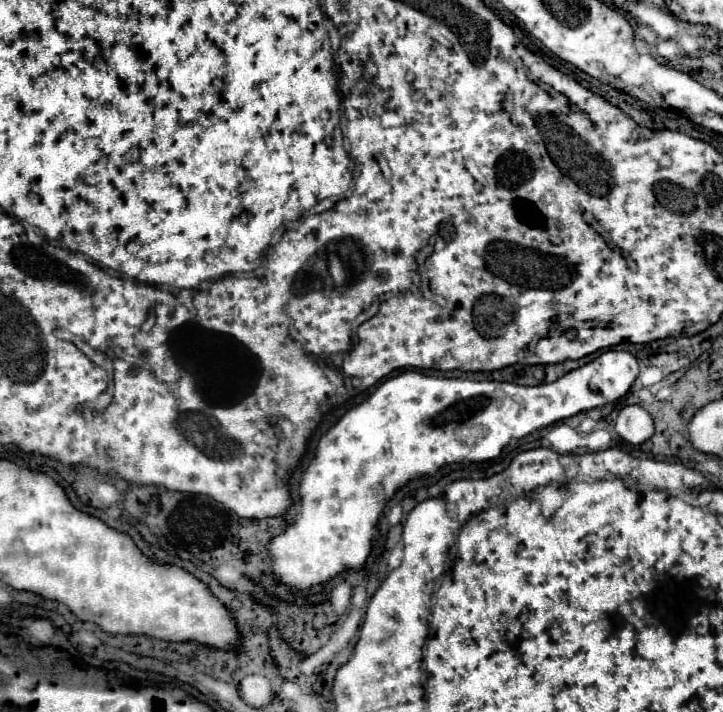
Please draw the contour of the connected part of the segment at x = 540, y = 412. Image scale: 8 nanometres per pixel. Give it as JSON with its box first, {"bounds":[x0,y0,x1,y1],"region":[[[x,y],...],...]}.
{"bounds":[270,349,638,593],"region":[[[610,349],[610,351],[604,351],[602,355],[598,355],[594,361],[588,361],[586,365],[582,365],[582,367],[578,367],[578,369],[562,375],[558,381],[554,381],[554,383],[542,383],[542,385],[534,385],[534,387],[524,387],[524,385],[516,385],[516,383],[498,383],[498,381],[493,380],[430,377],[430,375],[424,375],[415,369],[407,369],[404,373],[396,375],[396,377],[386,379],[382,385],[378,385],[378,389],[366,401],[362,401],[360,405],[356,405],[348,413],[344,413],[344,417],[326,435],[322,435],[322,439],[318,443],[316,457],[310,463],[310,467],[306,469],[306,473],[302,475],[302,481],[300,481],[300,497],[302,497],[300,513],[298,513],[296,521],[282,535],[278,535],[278,537],[274,537],[270,541],[270,555],[272,555],[276,579],[282,581],[282,583],[286,583],[290,589],[300,589],[302,593],[312,593],[312,591],[320,591],[322,583],[326,583],[330,577],[338,575],[346,567],[360,569],[364,565],[370,549],[372,549],[372,539],[378,535],[376,523],[378,523],[378,517],[382,513],[384,503],[406,481],[410,481],[414,477],[422,477],[422,475],[432,475],[432,473],[436,473],[446,463],[458,463],[458,461],[464,461],[464,459],[466,461],[488,461],[488,459],[494,459],[510,443],[510,439],[522,439],[528,433],[532,433],[534,429],[542,429],[542,427],[554,425],[554,423],[558,423],[562,419],[568,419],[568,417],[572,417],[572,415],[576,415],[580,411],[588,411],[588,409],[594,409],[594,407],[602,407],[602,405],[606,405],[610,401],[616,401],[618,397],[622,397],[622,395],[628,393],[628,389],[634,383],[636,375],[638,375],[638,361],[634,359],[634,355],[630,355],[628,351]]]}

